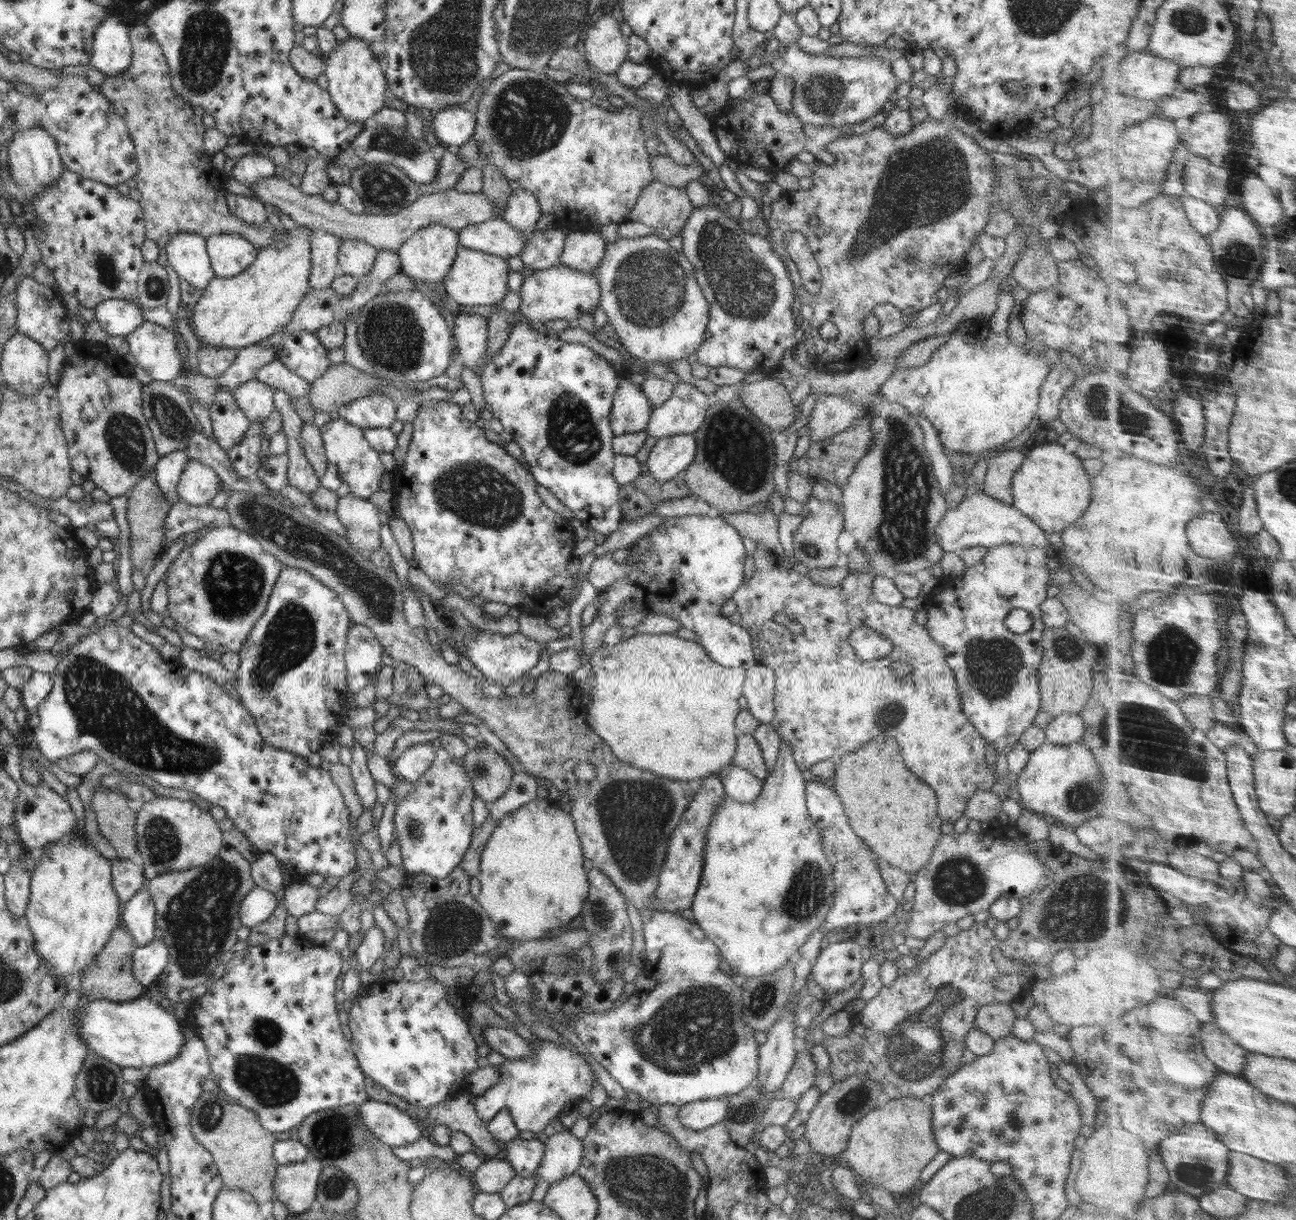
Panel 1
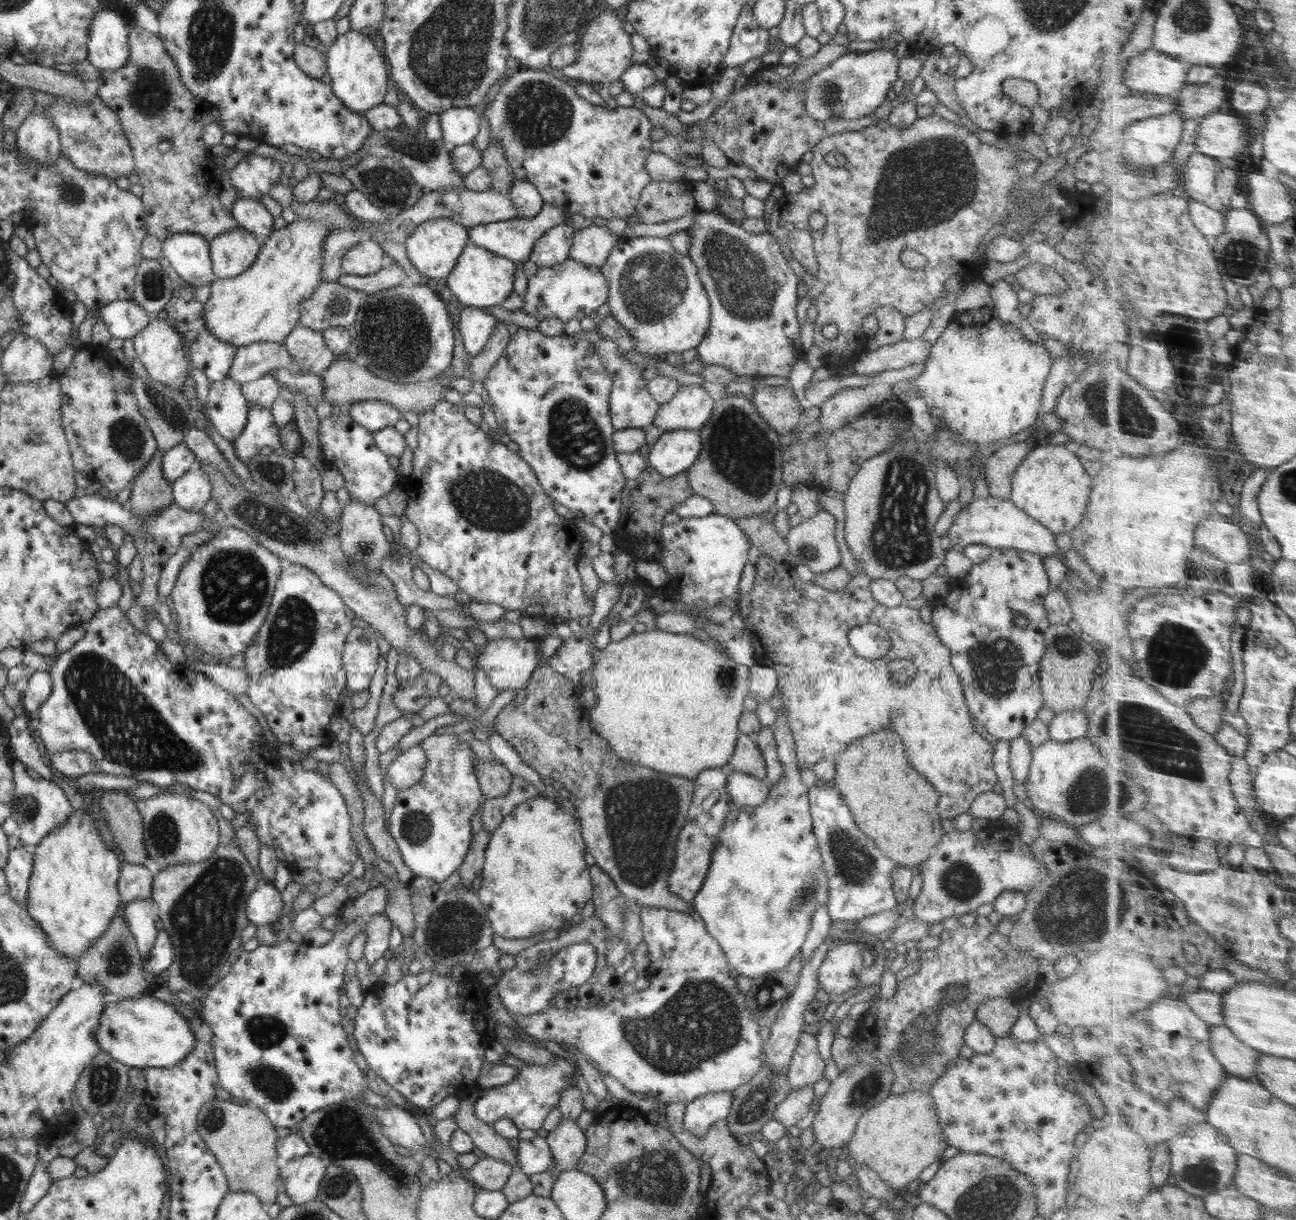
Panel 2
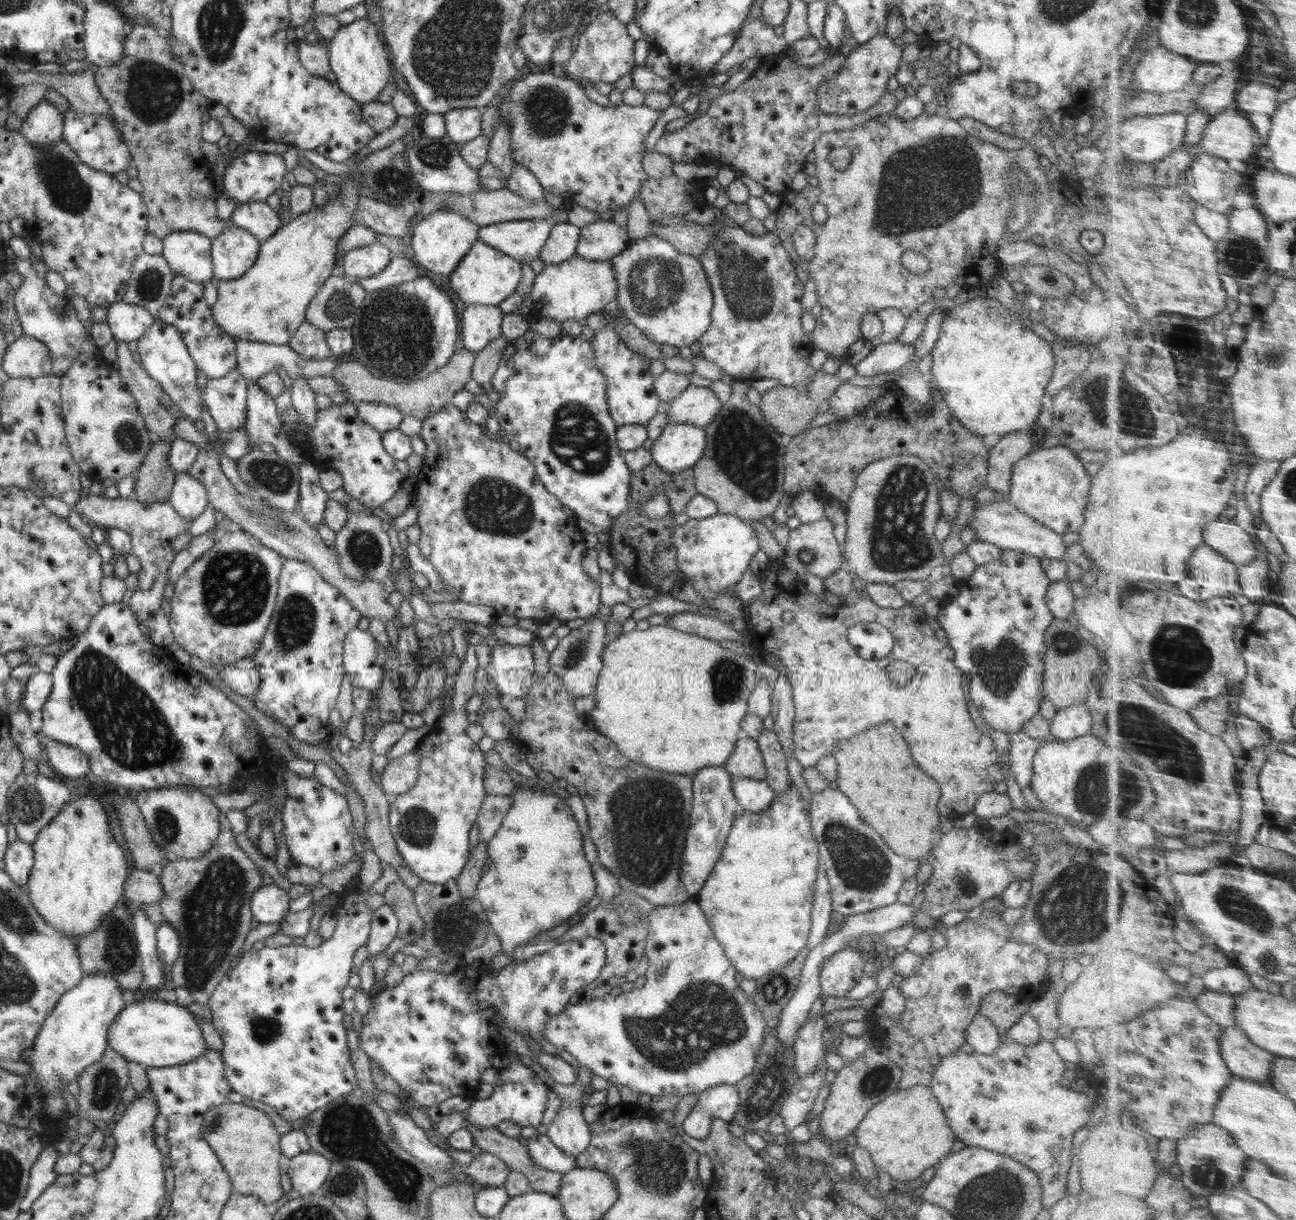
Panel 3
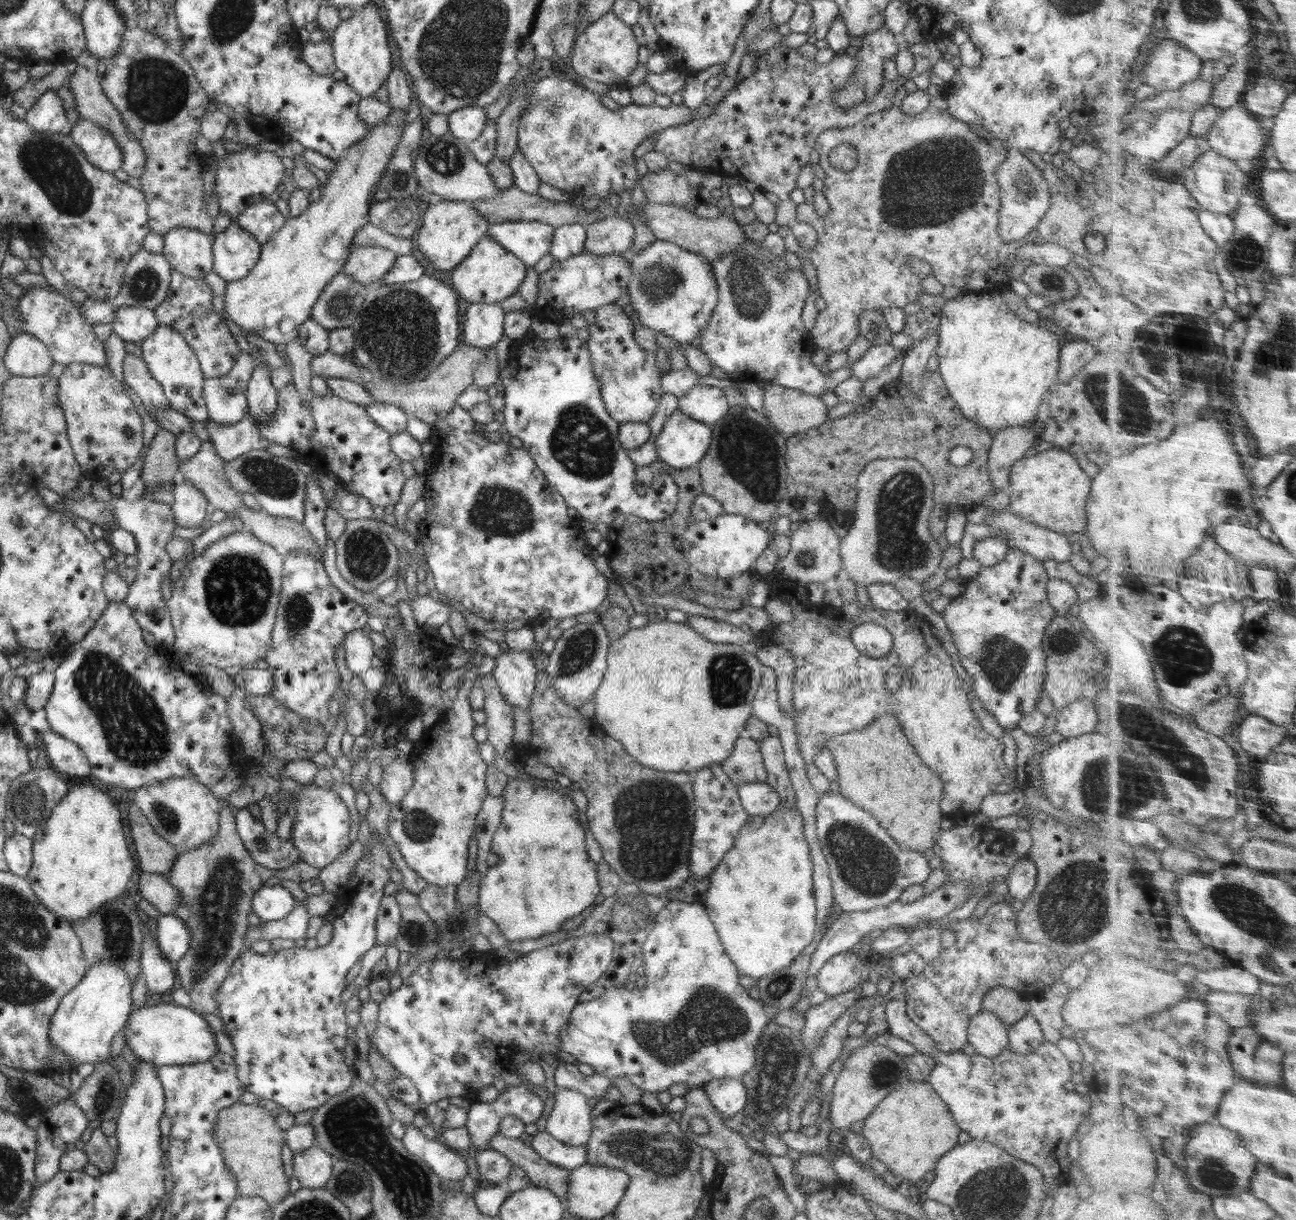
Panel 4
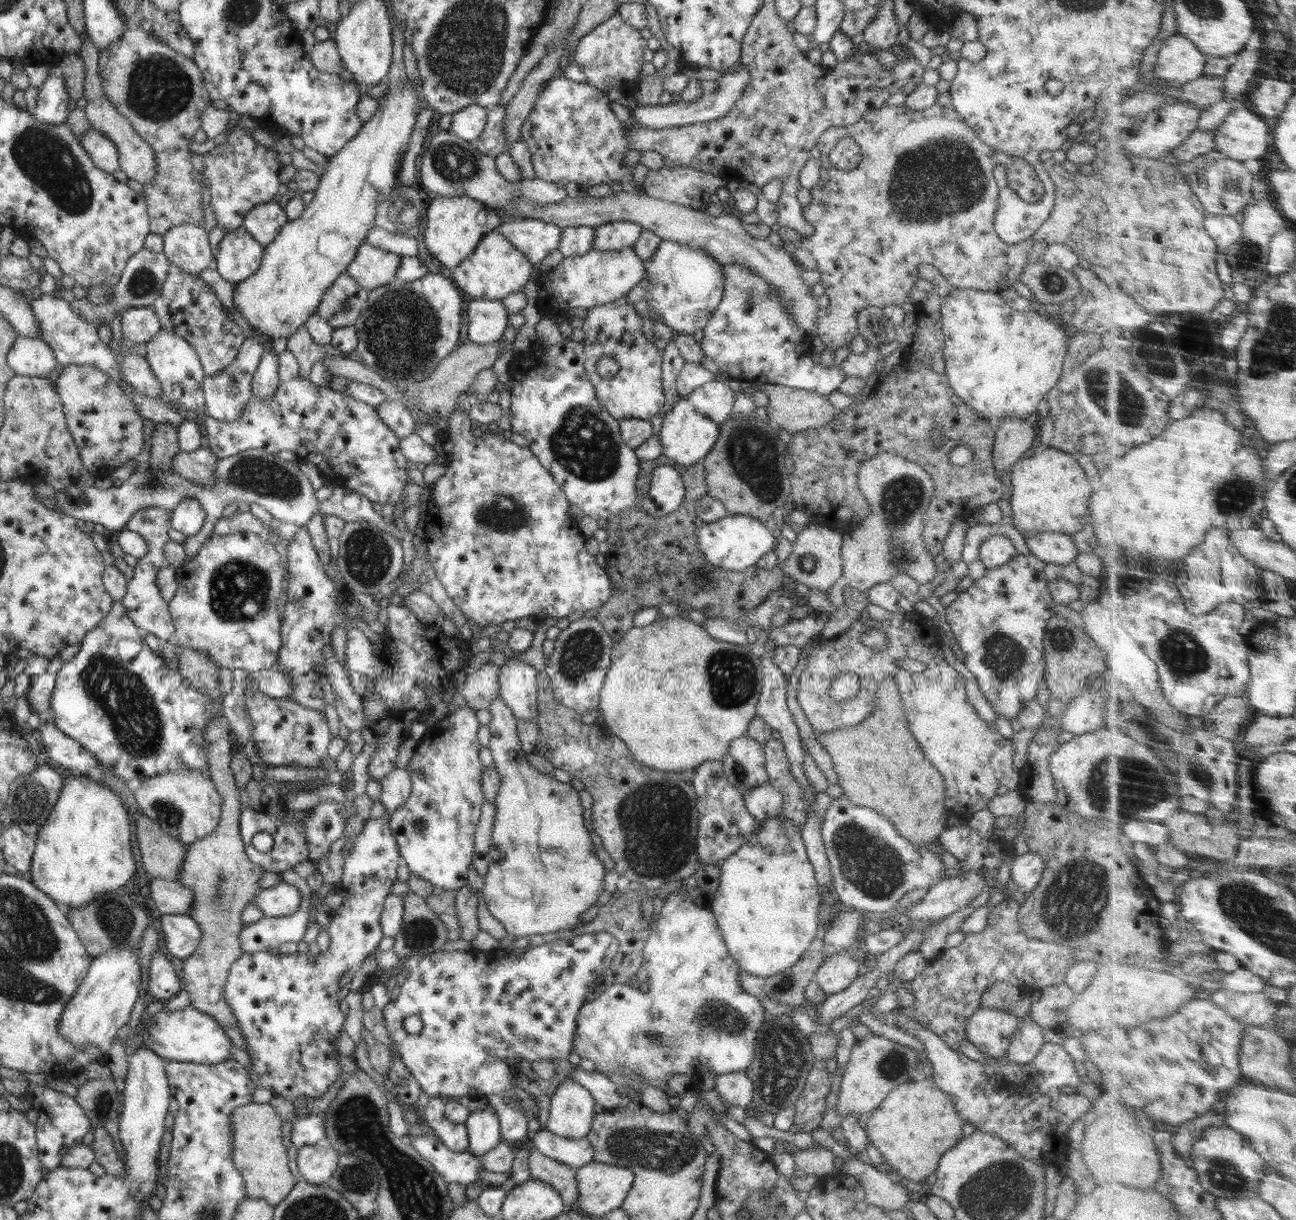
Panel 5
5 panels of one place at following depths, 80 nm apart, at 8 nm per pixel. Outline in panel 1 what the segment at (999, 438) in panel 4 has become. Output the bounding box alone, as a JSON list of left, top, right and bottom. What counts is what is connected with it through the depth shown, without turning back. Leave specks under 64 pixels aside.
[983,448,1027,504]

